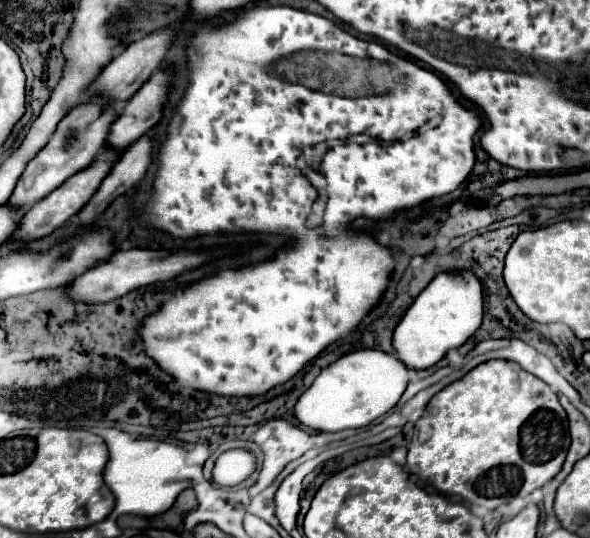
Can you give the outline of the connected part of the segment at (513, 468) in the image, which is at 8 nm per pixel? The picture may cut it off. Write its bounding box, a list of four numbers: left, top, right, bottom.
[407,361,569,509]

